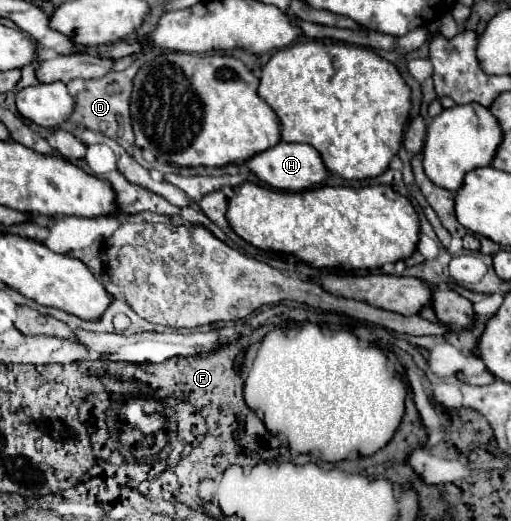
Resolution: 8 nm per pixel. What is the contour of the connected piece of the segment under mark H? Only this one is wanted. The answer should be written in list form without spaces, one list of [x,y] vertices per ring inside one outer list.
[[[277,143],[275,147],[269,147],[257,155],[253,155],[249,161],[245,161],[245,167],[249,167],[263,183],[275,189],[283,191],[303,191],[313,185],[319,185],[329,173],[323,165],[323,159],[311,145],[303,143]]]

